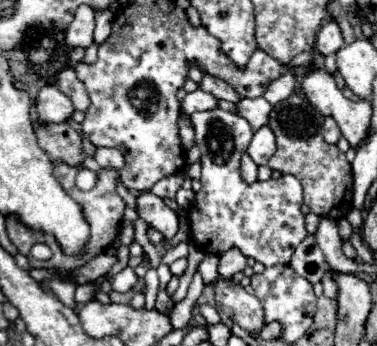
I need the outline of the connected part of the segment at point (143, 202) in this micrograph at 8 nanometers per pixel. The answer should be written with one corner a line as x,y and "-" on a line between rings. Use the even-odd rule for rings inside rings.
150,190
138,192
136,210
138,210
138,216
144,218
158,232
162,232
166,240
170,240
178,232
178,226
180,226
178,214
170,206
166,206
162,198
154,196

